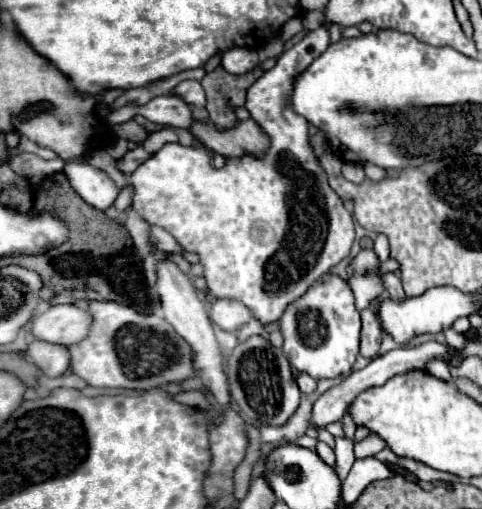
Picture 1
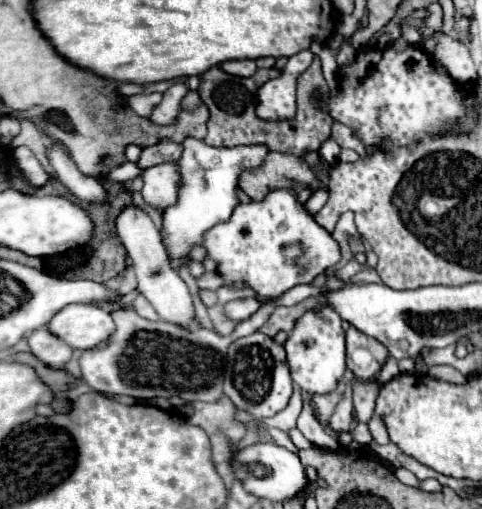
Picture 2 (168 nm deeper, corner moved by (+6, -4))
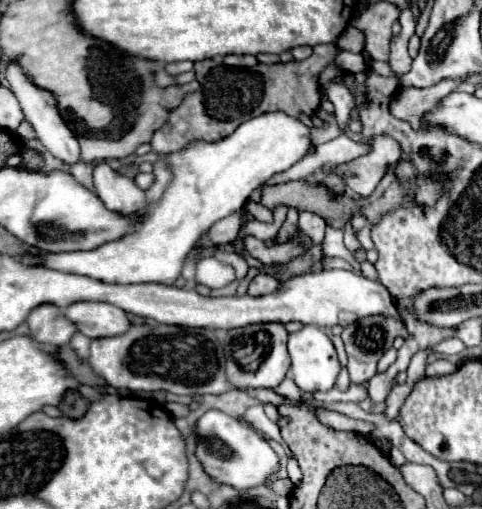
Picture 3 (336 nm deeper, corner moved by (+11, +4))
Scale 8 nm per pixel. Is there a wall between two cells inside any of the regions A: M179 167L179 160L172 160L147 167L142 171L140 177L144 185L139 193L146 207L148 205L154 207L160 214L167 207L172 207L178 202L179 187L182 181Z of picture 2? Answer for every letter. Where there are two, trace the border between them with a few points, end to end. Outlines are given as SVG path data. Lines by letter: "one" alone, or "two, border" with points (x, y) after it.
A: one

